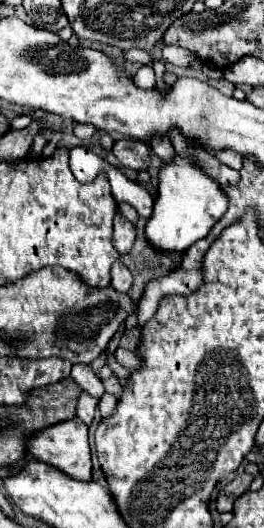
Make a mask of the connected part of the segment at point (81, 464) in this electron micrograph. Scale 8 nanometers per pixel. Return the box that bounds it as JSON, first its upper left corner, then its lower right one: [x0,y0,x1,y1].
[25,417,91,481]

